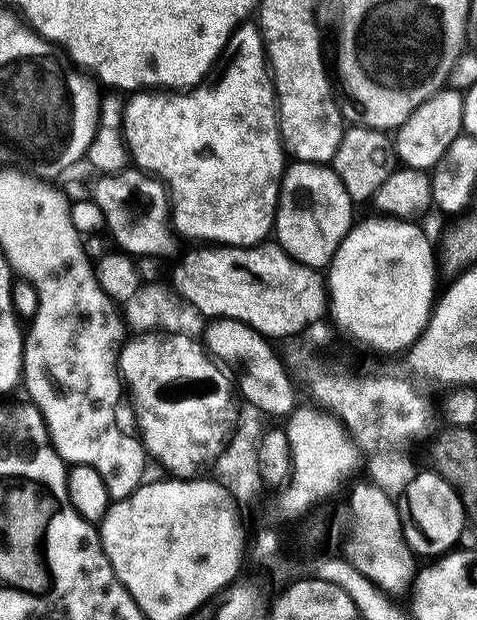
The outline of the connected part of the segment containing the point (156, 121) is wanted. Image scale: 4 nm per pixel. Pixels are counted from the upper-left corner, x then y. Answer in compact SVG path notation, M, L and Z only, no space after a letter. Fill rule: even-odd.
M246 22L240 25L227 42L223 53L225 73L221 80L214 82L210 88L198 86L188 90L142 90L132 93L125 100L123 130L125 144L129 147L129 159L140 171L156 176L165 185L171 205L171 227L178 237L186 236L195 242L208 242L213 246L230 248L251 248L270 239L277 219L277 199L281 193L281 176L287 167L287 153L281 143L281 126L277 122L277 98L273 91L273 77L265 54L265 43L261 37L260 27L256 23Z

